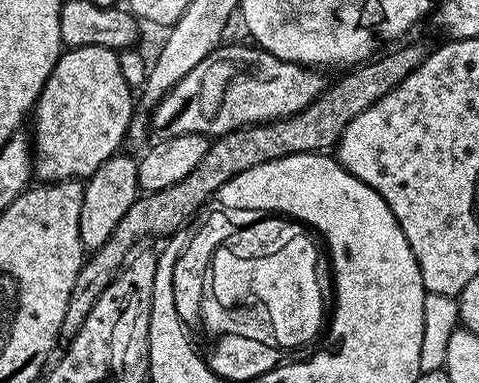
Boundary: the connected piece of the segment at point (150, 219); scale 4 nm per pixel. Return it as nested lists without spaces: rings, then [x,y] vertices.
[[[407,43],[400,45],[405,45],[405,47],[400,47],[397,51],[390,52],[389,55],[381,54],[379,57],[373,57],[345,70],[341,74],[344,76],[337,83],[329,82],[323,93],[313,103],[306,105],[306,109],[302,109],[298,113],[287,115],[281,119],[271,119],[268,123],[251,123],[249,127],[239,127],[225,135],[215,136],[208,144],[206,157],[202,157],[202,161],[198,161],[198,165],[194,165],[194,169],[190,169],[190,173],[186,173],[186,177],[182,177],[182,181],[177,181],[175,185],[166,185],[166,189],[149,191],[136,198],[134,205],[130,205],[130,209],[126,209],[126,213],[122,213],[122,221],[118,221],[114,233],[110,233],[110,237],[103,242],[102,246],[85,258],[84,263],[80,266],[78,277],[74,277],[74,289],[70,289],[70,301],[66,304],[66,317],[62,317],[60,339],[71,341],[78,333],[78,329],[82,329],[90,309],[94,309],[94,301],[98,301],[98,297],[102,297],[105,289],[116,280],[120,268],[125,266],[126,260],[140,245],[136,243],[142,242],[143,239],[156,239],[159,235],[175,236],[172,234],[183,223],[190,222],[195,217],[196,210],[200,206],[204,207],[213,198],[215,192],[222,189],[222,185],[226,185],[226,181],[230,181],[230,177],[234,177],[238,173],[246,173],[246,169],[254,169],[254,165],[266,165],[266,161],[278,161],[282,157],[291,155],[324,153],[335,148],[336,144],[340,142],[346,125],[350,125],[350,121],[354,121],[354,117],[358,117],[358,113],[363,113],[366,109],[370,109],[370,105],[382,101],[382,97],[386,97],[386,93],[390,93],[390,89],[394,89],[414,69],[418,69],[422,65],[422,61],[429,53],[429,44]]]

